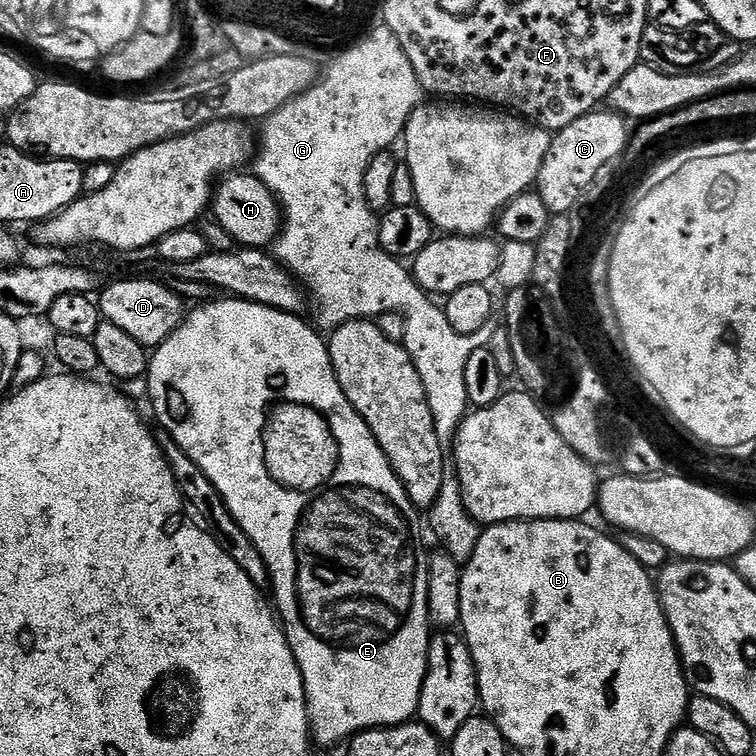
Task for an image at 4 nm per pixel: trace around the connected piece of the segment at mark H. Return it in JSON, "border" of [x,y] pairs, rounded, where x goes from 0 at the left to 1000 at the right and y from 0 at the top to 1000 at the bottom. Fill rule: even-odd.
{"border":[[[313,225],[306,230],[298,231],[295,237],[287,242],[283,250],[283,258],[278,266],[278,280],[284,295],[294,299],[294,304],[299,304],[299,310],[304,310],[304,315],[310,315],[313,324],[325,328],[348,328],[353,329],[356,324],[364,319],[373,295],[373,282],[370,271],[365,269],[365,258],[345,241],[337,230],[329,230],[327,226]]]}

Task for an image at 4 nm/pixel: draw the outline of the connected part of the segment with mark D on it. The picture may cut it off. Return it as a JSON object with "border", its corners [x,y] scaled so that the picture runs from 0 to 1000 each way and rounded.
{"border":[[[153,370],[149,376],[142,376],[136,377],[130,392],[134,419],[142,427],[167,437],[167,442],[179,447],[189,460],[205,463],[242,429],[246,406],[242,394],[230,382],[206,370]]]}

